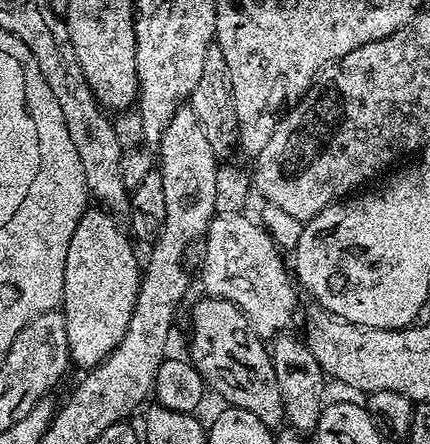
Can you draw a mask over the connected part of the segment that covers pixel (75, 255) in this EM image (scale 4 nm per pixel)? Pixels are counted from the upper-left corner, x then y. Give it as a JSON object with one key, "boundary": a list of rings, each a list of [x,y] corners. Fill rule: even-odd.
{"boundary":[[[97,211],[83,214],[72,242],[68,242],[60,305],[67,324],[69,359],[82,370],[97,367],[119,346],[132,316],[140,281],[140,262],[138,266],[131,237],[109,212]]]}

